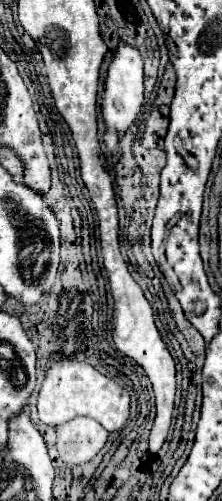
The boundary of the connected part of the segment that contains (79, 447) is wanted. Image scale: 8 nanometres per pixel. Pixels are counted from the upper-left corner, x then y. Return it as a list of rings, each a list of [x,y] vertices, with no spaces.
[[[76,417],[56,429],[56,449],[68,467],[92,461],[106,441],[108,431],[92,417]]]

